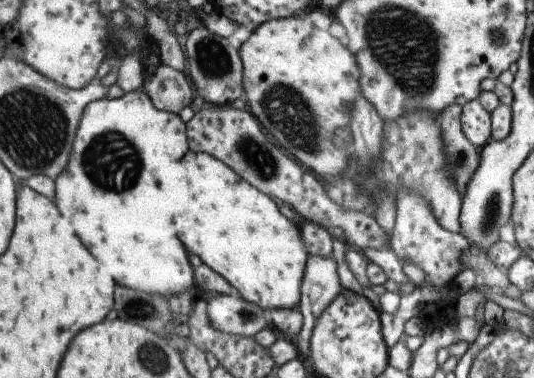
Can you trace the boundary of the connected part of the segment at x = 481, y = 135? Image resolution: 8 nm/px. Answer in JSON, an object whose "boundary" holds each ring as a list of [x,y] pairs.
{"boundary":[[[470,100],[461,107],[459,117],[464,137],[480,149],[491,137],[491,119],[489,113],[476,101]]]}

